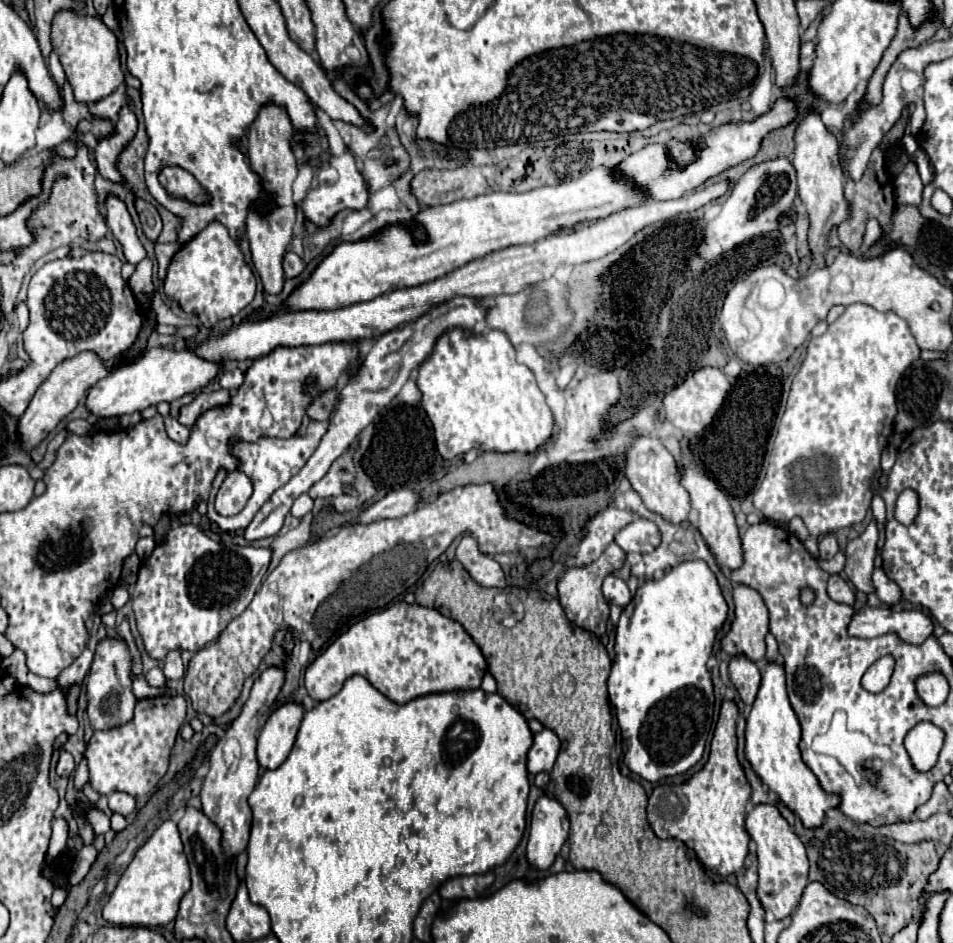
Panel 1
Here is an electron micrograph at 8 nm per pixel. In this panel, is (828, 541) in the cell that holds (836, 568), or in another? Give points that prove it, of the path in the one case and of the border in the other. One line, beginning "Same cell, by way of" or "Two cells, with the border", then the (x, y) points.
Two cells, with the border (818, 560), (830, 560), (831, 558), (833, 558), (833, 556), (835, 556), (835, 554), (837, 554), (838, 551), (840, 551)

